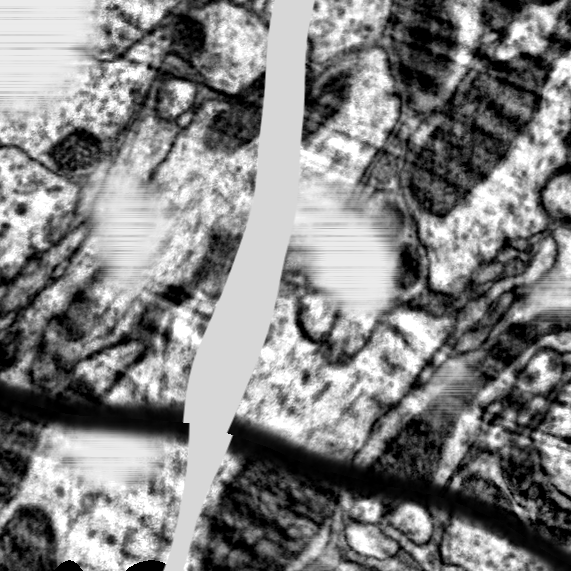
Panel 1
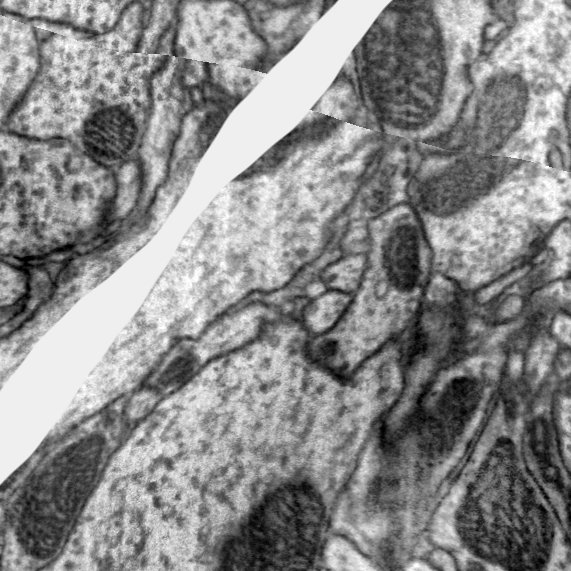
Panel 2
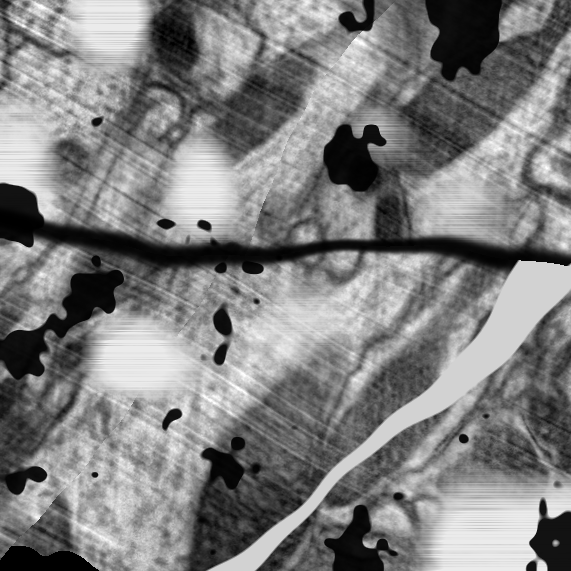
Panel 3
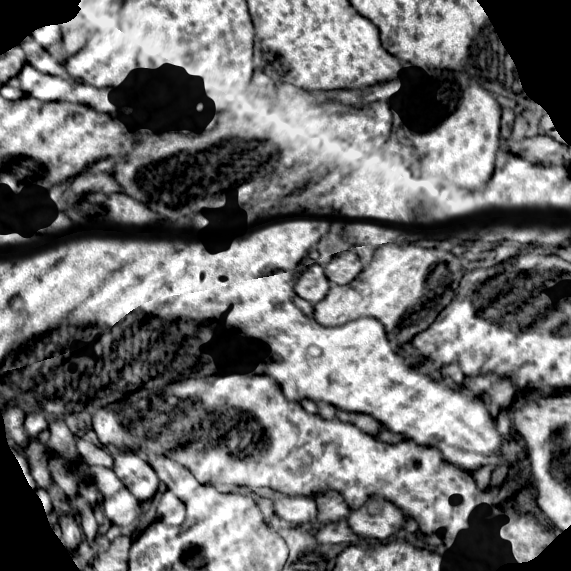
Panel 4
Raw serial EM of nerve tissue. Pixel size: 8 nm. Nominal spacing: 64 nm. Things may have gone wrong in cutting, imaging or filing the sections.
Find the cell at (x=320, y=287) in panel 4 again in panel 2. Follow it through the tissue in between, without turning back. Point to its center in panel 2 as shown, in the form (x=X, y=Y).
(x=322, y=315)

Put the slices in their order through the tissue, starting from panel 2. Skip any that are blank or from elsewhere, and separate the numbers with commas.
2, 1, 3, 4

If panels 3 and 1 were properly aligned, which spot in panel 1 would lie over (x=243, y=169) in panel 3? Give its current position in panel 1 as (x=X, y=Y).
(x=252, y=149)

